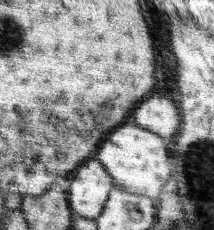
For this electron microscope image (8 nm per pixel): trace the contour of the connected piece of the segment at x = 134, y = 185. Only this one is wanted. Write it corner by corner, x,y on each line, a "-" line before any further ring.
129,123
107,135
101,149
97,151
97,159
106,166
113,178
113,185
123,185
121,189
129,193
157,198
171,175
171,169
167,169
169,151
165,147
167,143
163,145
163,139
157,134

